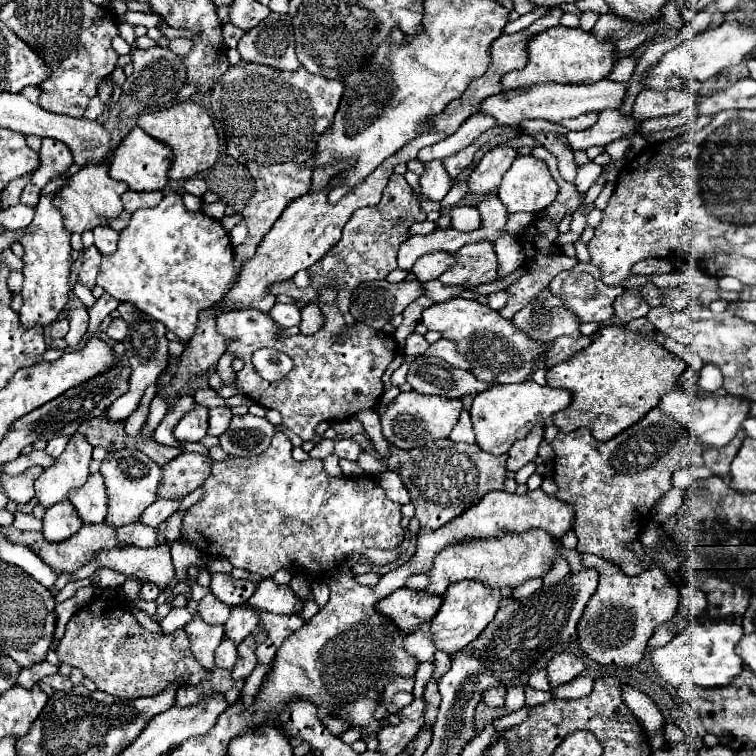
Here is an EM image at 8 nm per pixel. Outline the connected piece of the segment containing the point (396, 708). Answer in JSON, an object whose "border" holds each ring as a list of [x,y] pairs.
{"border":[[[400,691],[400,693],[396,693],[394,697],[392,697],[392,701],[386,705],[386,709],[388,709],[388,713],[400,713],[404,707],[408,707],[410,703],[414,701],[414,695],[410,695],[410,693],[406,693],[406,691]]]}

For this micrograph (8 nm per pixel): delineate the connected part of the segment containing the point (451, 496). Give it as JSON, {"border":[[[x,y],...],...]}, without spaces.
{"border":[[[450,439],[430,441],[424,447],[398,449],[390,445],[390,455],[384,457],[388,471],[402,477],[410,493],[410,501],[416,507],[416,519],[426,529],[440,529],[448,521],[462,515],[476,505],[486,493],[502,491],[506,479],[506,455],[490,455],[478,445],[454,443]]]}

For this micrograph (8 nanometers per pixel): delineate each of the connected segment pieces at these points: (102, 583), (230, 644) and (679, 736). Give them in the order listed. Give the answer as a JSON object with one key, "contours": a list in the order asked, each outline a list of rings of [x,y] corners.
{"contours":[[[[108,568],[96,571],[92,574],[92,578],[98,588],[118,587],[121,586],[126,580],[126,576],[124,574],[112,571]]],[[[224,639],[216,649],[216,667],[220,669],[232,669],[236,663],[236,643],[230,639]]],[[[664,725],[664,737],[668,743],[676,743],[676,741],[684,741],[685,739],[682,729],[676,725]]]]}

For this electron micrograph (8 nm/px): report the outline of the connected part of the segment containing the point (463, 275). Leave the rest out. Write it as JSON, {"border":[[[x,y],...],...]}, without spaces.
{"border":[[[490,241],[468,243],[456,253],[456,263],[440,275],[444,285],[480,285],[498,281],[498,259]]]}

